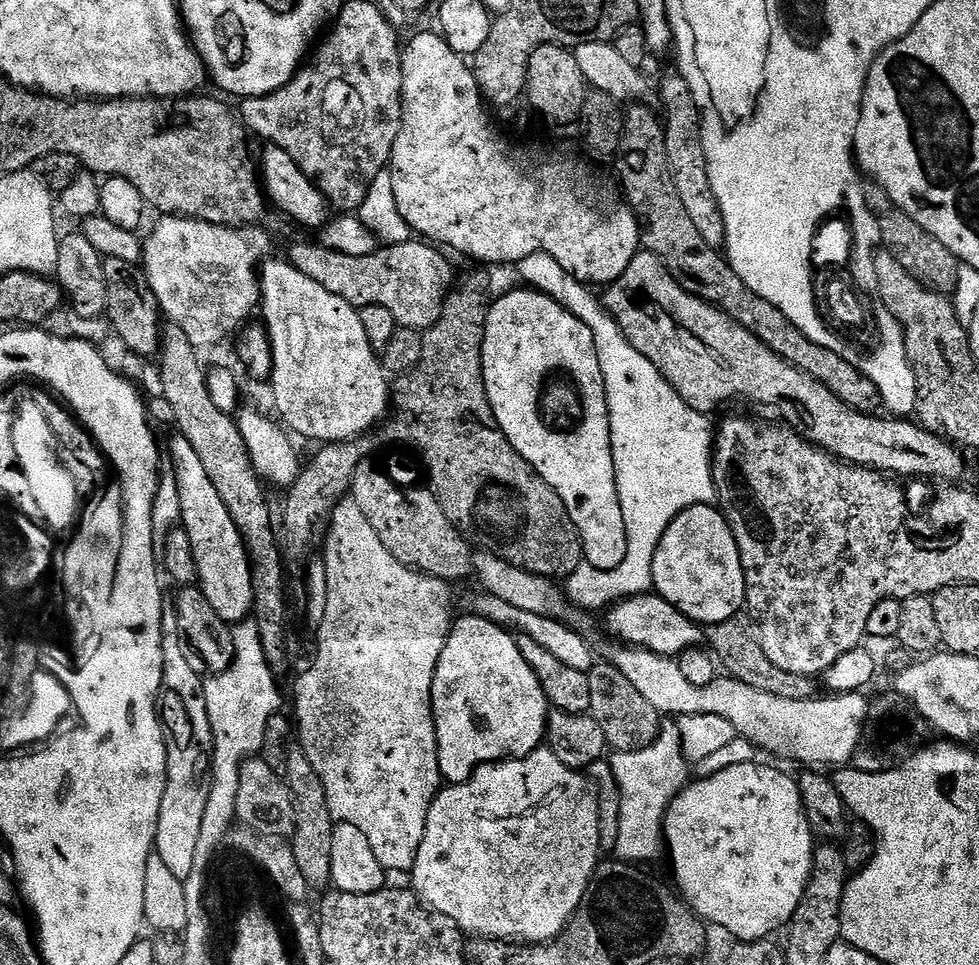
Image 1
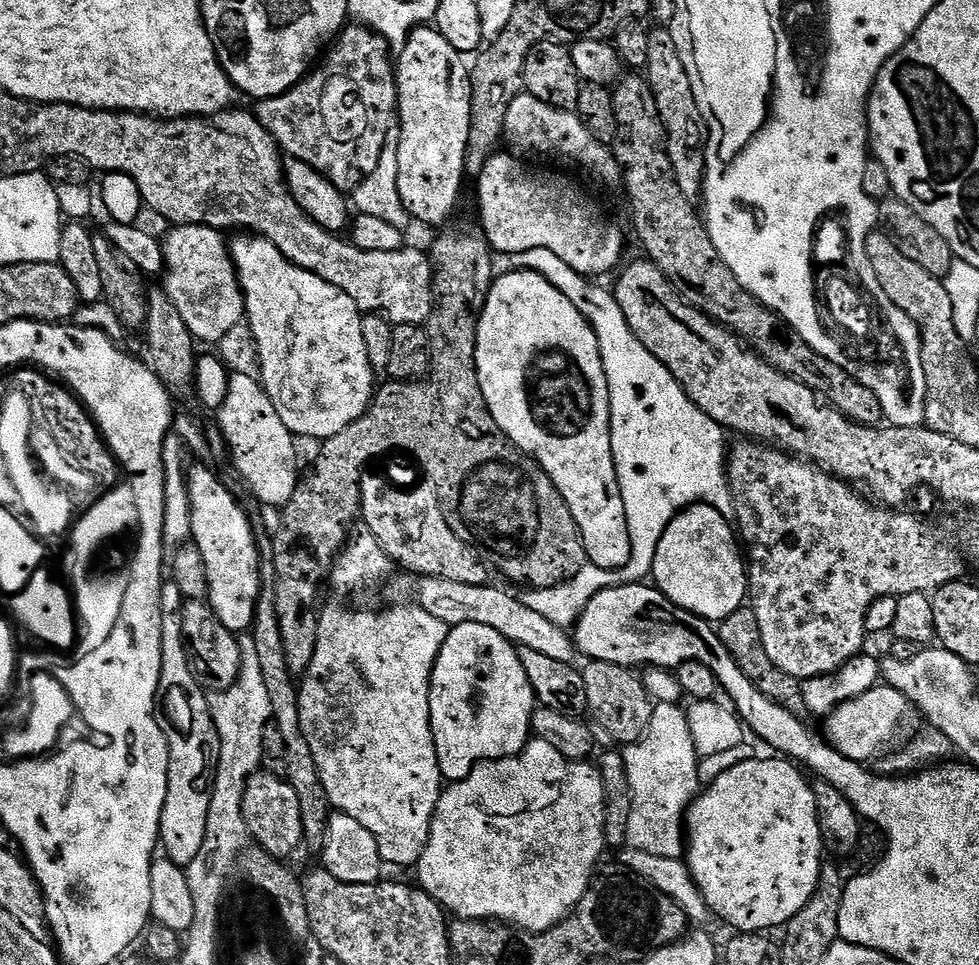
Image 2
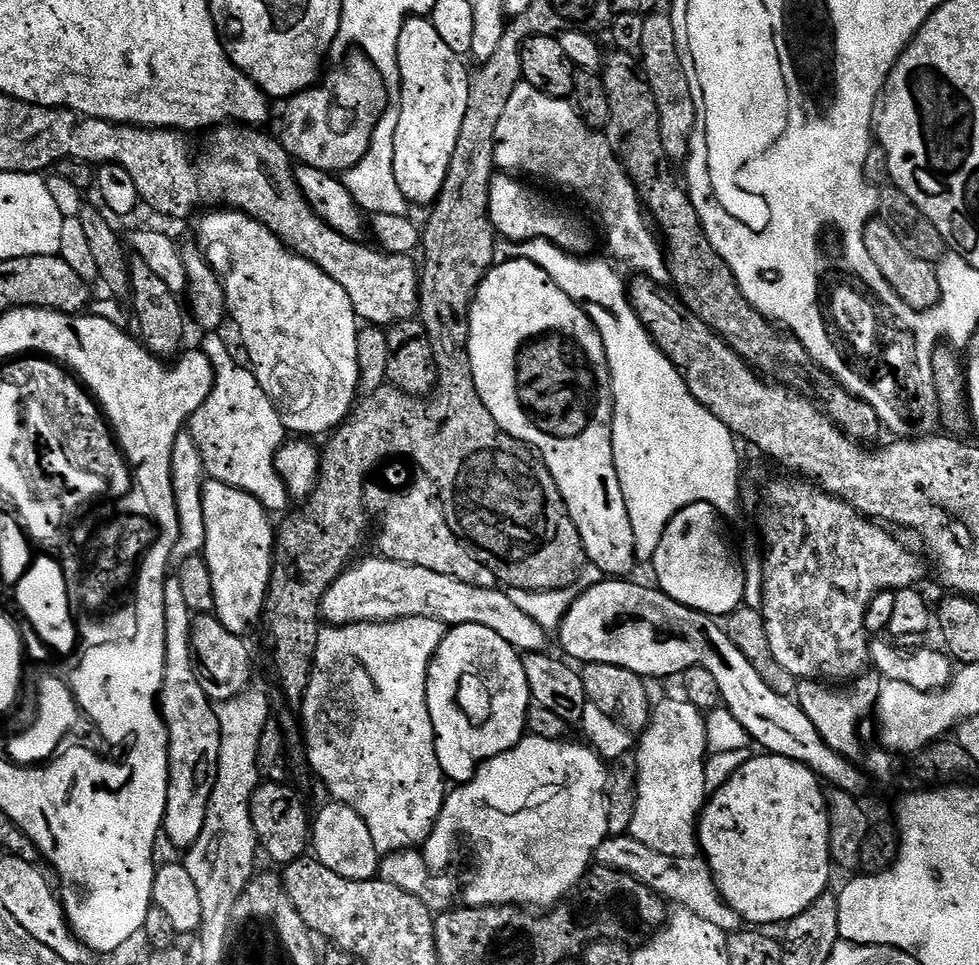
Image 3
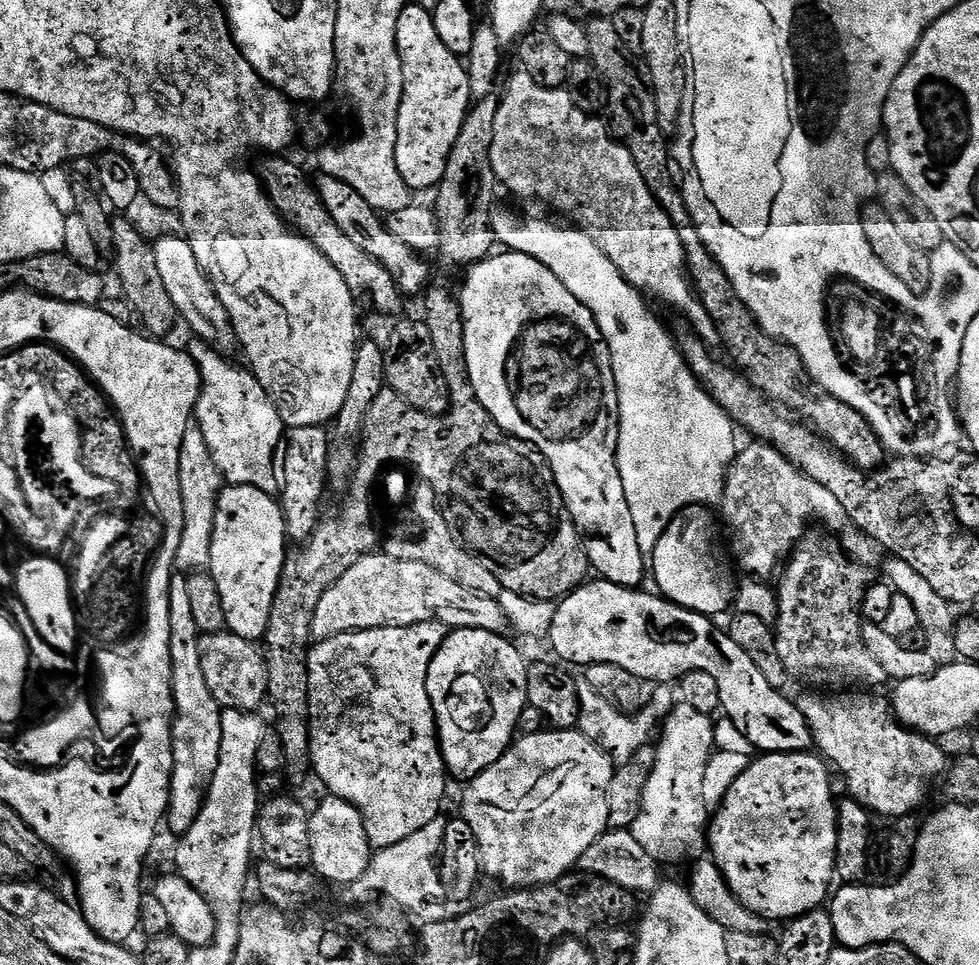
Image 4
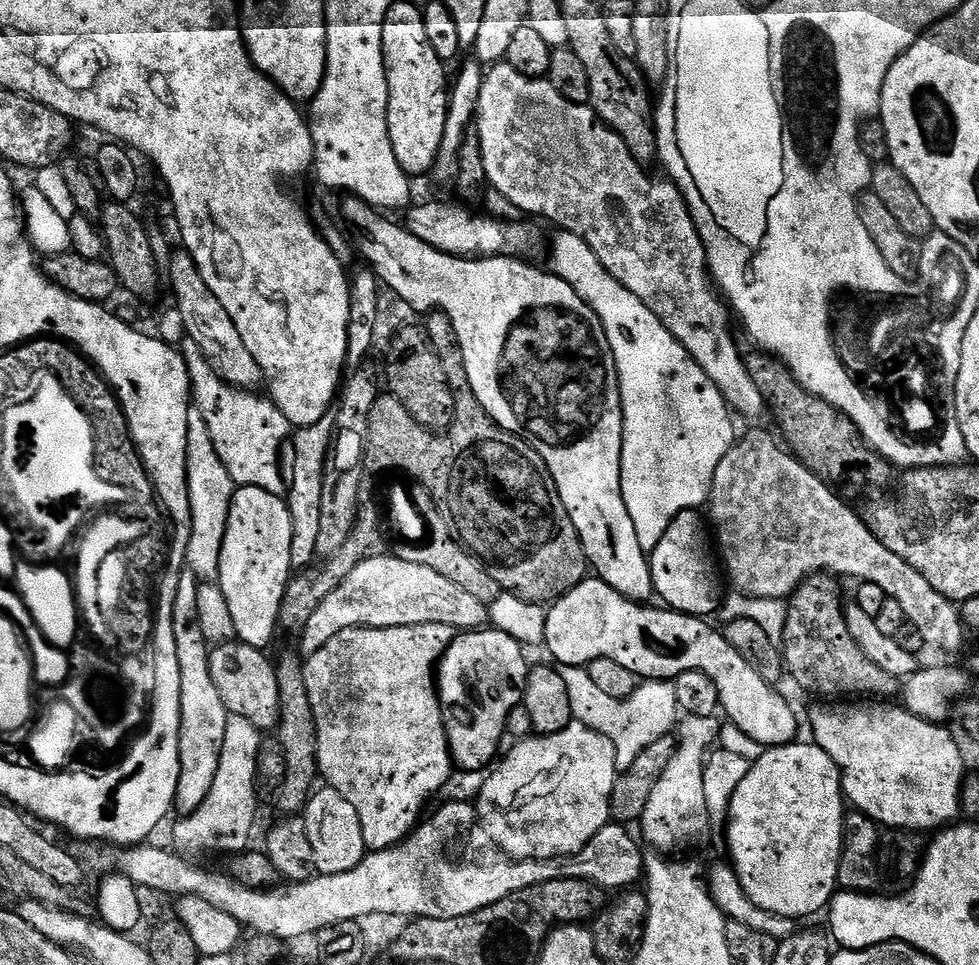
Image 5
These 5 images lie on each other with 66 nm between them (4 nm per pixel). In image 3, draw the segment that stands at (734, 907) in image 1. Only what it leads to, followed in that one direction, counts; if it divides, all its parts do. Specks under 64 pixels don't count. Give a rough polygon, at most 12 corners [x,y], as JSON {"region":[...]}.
{"region":[[756,754],[700,813],[745,925],[829,891],[820,777]]}

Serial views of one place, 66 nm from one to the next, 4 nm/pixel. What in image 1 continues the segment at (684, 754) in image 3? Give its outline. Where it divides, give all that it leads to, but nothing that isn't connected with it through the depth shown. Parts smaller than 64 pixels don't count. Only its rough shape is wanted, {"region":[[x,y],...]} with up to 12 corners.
{"region":[[675,722],[612,752],[622,798],[615,859],[666,852],[664,819],[689,783]]}

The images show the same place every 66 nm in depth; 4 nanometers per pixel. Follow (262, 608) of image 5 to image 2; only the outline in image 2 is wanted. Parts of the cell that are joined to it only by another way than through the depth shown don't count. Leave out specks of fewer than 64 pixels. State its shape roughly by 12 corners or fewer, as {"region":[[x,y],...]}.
{"region":[[188,468],[192,540],[207,602],[226,630],[251,629],[257,533],[236,496]]}

